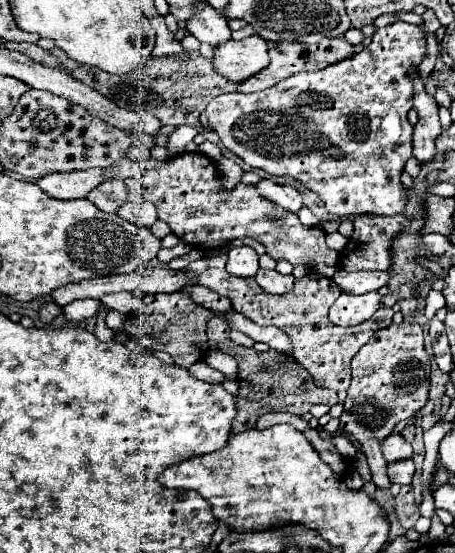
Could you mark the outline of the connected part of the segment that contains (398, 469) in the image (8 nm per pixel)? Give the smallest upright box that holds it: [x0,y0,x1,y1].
[387,460,415,484]

